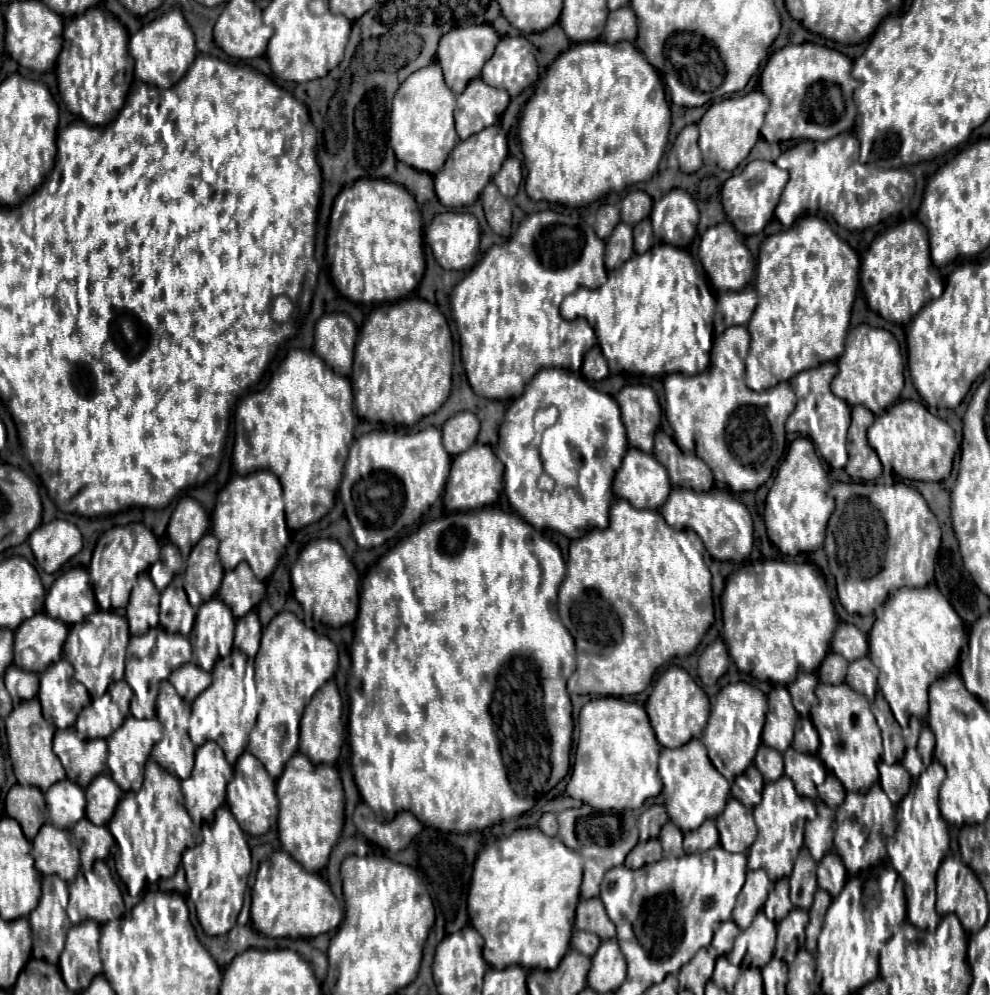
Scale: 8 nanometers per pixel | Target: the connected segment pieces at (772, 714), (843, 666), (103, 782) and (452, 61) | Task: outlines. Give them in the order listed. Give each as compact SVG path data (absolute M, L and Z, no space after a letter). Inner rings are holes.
M775 686L769 692L769 714L763 730L763 742L779 752L785 752L793 740L797 712L785 686Z
M829 652L825 656L825 662L821 662L821 666L817 670L819 680L821 682L829 682L829 684L843 682L845 680L845 674L847 674L847 666L849 666L849 662L845 658L841 658L839 654Z
M99 774L85 790L85 816L97 826L105 826L111 820L121 794L121 788L113 782L113 778L109 778L109 774Z
M479 24L479 26L467 26L467 28L453 28L449 34L445 34L439 42L437 60L443 68L445 82L453 90L455 96L459 96L465 86L481 74L483 64L493 56L493 50L499 42L499 34L491 28L491 24Z

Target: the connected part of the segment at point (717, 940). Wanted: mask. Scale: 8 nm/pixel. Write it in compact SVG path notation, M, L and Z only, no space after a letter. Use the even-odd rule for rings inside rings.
M727 920L727 922L723 922L717 930L715 930L715 934L713 934L713 939L708 947L708 951L715 958L720 956L727 956L729 952L731 952L731 948L733 948L733 942L735 942L735 938L739 936L739 928L737 928L737 924L733 922L733 920Z

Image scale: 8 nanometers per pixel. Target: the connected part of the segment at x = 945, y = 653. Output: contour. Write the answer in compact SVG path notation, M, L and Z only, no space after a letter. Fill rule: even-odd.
M929 584L921 590L897 590L897 594L891 594L885 602L883 614L879 620L875 620L871 632L869 632L869 658L879 668L879 690L883 692L885 700L889 702L895 720L901 728L907 728L909 718L915 716L919 720L927 718L929 712L929 686L951 672L957 664L959 652L966 642L966 631L961 618L949 604L949 600L937 590L935 584Z

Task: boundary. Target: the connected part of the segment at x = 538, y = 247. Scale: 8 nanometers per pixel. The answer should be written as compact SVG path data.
M543 210L525 216L515 236L503 244L491 246L481 262L453 288L451 308L461 338L461 360L469 384L477 396L493 400L519 398L525 384L541 368L553 366L572 372L580 371L586 352L595 346L597 338L587 320L563 320L559 314L559 304L567 294L577 290L577 286L599 288L605 284L607 270L603 264L603 252L605 242L595 236L593 228L581 216Z

